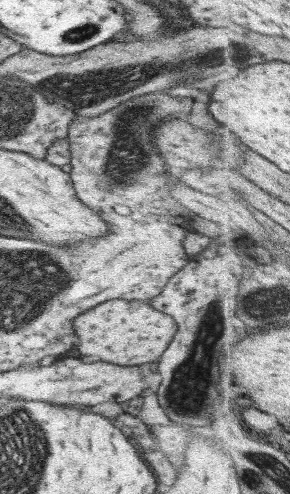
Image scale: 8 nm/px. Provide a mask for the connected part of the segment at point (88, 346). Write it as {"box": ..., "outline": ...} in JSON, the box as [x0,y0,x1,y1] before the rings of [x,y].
{"box":[75,301,175,365],"outline":[[[105,301],[75,317],[75,335],[79,339],[77,351],[81,355],[95,355],[99,361],[115,365],[141,365],[155,361],[175,333],[171,317],[151,309],[141,301]]]}

